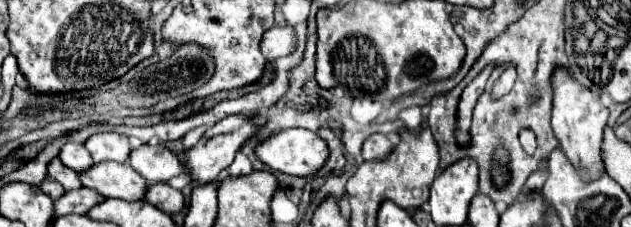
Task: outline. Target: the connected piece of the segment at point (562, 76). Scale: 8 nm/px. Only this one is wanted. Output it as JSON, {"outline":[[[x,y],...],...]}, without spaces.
{"outline":[[[556,69],[552,75],[554,89],[554,109],[552,109],[552,129],[554,135],[564,149],[568,161],[578,169],[584,181],[596,181],[606,173],[606,165],[602,159],[602,139],[604,127],[608,123],[608,109],[602,105],[600,97],[590,89],[582,87],[566,69]]]}

